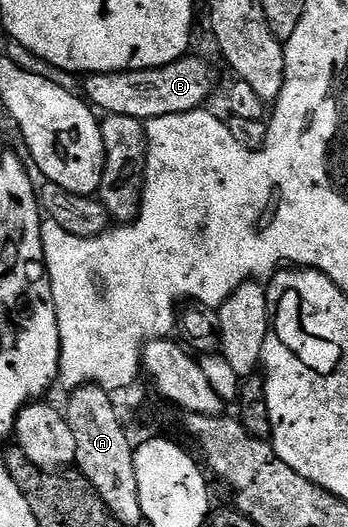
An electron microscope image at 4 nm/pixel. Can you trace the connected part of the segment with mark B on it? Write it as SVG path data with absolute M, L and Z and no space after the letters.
M184 56L148 70L126 70L116 74L92 74L86 79L82 93L96 111L104 115L133 116L140 120L157 116L173 116L200 109L215 86L211 66L199 58Z

